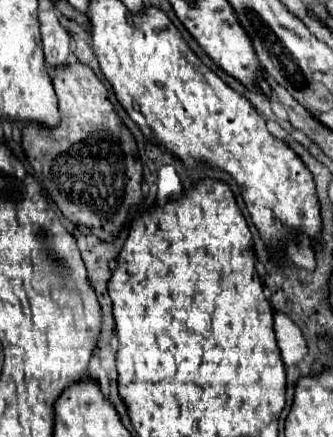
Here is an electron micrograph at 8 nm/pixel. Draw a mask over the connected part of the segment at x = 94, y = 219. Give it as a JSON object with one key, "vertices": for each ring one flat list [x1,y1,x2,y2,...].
{"vertices":[[79,61,65,65,51,73,57,97,59,97,59,111,61,111,61,125,57,129,41,129,35,123,25,123,23,127,23,149,27,159,43,183,63,217,73,223,85,235,95,235,97,239,111,243,121,229,127,225,127,217,133,205,143,203,143,165,137,153,135,139,131,131,121,123,117,117,107,87,99,81,99,77]]}

